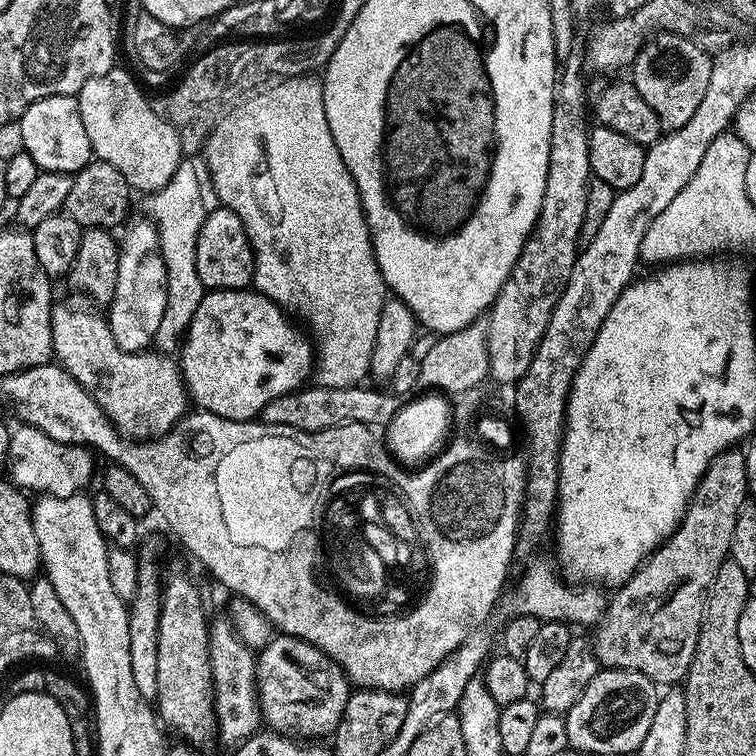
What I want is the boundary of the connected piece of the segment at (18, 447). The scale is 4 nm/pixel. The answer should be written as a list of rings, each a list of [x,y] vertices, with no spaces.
[[[25,424],[16,426],[12,431],[8,463],[6,470],[11,483],[26,492],[36,491],[36,494],[54,497],[72,497],[79,495],[86,487],[94,474],[93,453],[83,445],[64,444],[55,442],[49,435],[42,433],[37,427]]]

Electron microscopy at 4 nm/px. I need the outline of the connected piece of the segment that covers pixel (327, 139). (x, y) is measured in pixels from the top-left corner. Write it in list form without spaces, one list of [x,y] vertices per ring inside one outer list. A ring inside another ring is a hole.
[[[309,74],[280,78],[268,87],[249,95],[220,117],[203,146],[204,164],[220,199],[217,201],[234,210],[246,226],[256,256],[252,275],[255,291],[309,324],[314,341],[315,383],[321,388],[355,388],[369,379],[370,354],[374,354],[378,318],[382,318],[386,299],[386,285],[378,270],[358,186],[342,162],[342,154],[338,154],[334,134],[330,134],[323,83]]]

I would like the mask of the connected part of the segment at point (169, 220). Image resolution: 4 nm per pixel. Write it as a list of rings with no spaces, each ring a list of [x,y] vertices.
[[[192,158],[181,159],[178,170],[174,170],[174,178],[162,186],[162,190],[151,193],[144,204],[143,215],[156,225],[162,258],[166,262],[168,275],[168,297],[166,298],[166,314],[158,325],[158,334],[154,341],[157,352],[172,354],[181,347],[184,333],[188,331],[194,318],[194,310],[198,310],[198,302],[202,302],[206,291],[202,278],[198,278],[198,230],[202,230],[202,222],[208,217],[209,205],[204,205],[204,188],[200,185],[200,176],[196,173],[197,161]]]

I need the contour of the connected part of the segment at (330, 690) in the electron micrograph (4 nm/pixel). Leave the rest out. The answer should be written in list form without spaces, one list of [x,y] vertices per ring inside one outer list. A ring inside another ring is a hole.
[[[280,634],[266,647],[259,649],[256,657],[256,694],[260,697],[261,719],[271,731],[306,740],[320,740],[335,733],[350,695],[350,681],[343,668],[322,654],[318,646]]]

